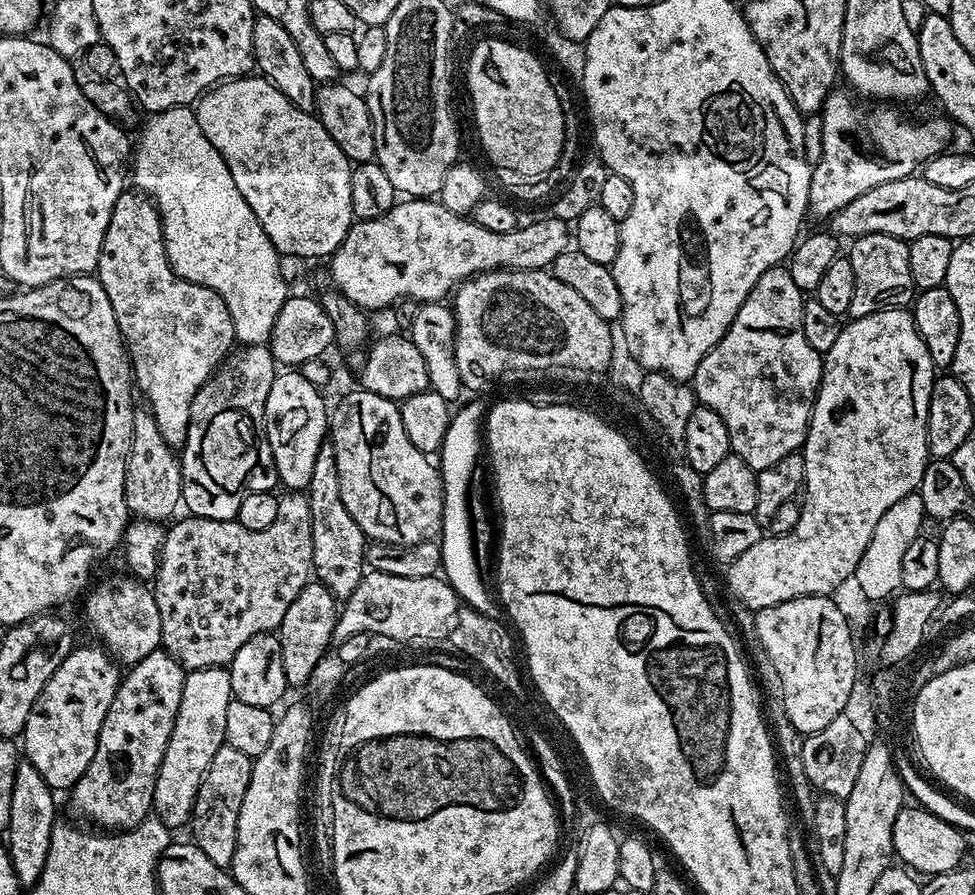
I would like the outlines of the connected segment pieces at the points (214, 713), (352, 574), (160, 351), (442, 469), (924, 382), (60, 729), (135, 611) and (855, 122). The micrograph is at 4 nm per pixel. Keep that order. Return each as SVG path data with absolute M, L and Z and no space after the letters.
M227 667L203 668L197 672L189 671L184 677L182 686L182 702L178 702L178 718L174 718L174 730L170 734L170 742L166 742L166 750L162 758L162 766L158 770L158 778L154 782L154 798L152 812L155 819L161 820L170 830L176 830L192 819L194 802L198 798L198 790L202 786L202 778L218 750L225 744L226 706L233 700L232 683Z
M325 442L318 450L318 458L314 461L314 471L310 473L306 495L312 515L314 538L312 567L315 579L325 584L337 601L343 602L350 594L354 594L358 582L366 571L364 562L366 537L358 522L350 518L350 510L346 510L346 505L342 502L342 490L338 486L338 462L334 458L331 443Z
M125 190L118 202L114 202L114 214L110 214L110 226L106 226L106 238L102 242L102 254L98 258L95 275L110 298L110 306L114 306L114 318L128 349L135 387L139 395L141 392L148 399L147 411L158 422L160 433L170 447L173 450L183 449L192 399L223 364L225 356L233 351L237 343L235 340L238 340L226 302L214 290L183 280L170 266L160 212L139 190Z
M474 400L459 408L453 413L450 426L447 427L446 438L443 439L443 446L438 453L438 471L443 482L443 526L441 528L441 567L445 579L456 595L469 608L480 612L483 616L490 617L492 620L503 621L506 613L503 607L490 596L484 582L480 576L478 562L474 554L474 544L472 542L472 526L470 524L470 508L468 506L468 492L470 482L474 474L474 466L478 460L479 452L482 452L482 423L487 413L487 403Z
M887 308L881 312L870 314L866 318L849 319L841 327L838 338L834 341L834 346L830 346L830 350L823 353L822 356L820 388L816 392L816 401L812 407L808 437L804 439L802 455L806 474L804 475L798 526L794 526L794 530L783 534L761 535L760 540L754 542L754 546L750 546L750 550L738 554L738 558L727 565L729 590L746 607L752 608L753 613L761 612L762 609L770 606L778 606L782 602L790 602L796 596L831 596L840 582L854 575L866 546L870 546L870 538L874 535L874 526L878 526L882 514L886 514L886 510L890 510L890 506L894 506L894 502L906 498L906 494L915 492L920 487L922 474L930 459L928 443L926 442L926 414L930 406L930 390L933 379L934 369L930 350L926 350L926 342L922 342L922 338L918 334L911 311L903 308Z
M73 647L72 653L54 670L50 682L38 694L34 706L30 710L30 718L26 718L26 726L22 733L23 755L32 763L34 770L46 778L53 790L71 789L73 784L82 778L86 766L90 766L90 758L94 758L94 750L98 750L98 734L102 730L102 722L106 718L106 710L110 710L110 702L114 702L114 694L122 679L122 668L114 662L103 647L80 648Z
M124 576L102 581L89 594L84 616L88 619L93 634L100 636L99 643L121 665L131 666L161 647L160 619L155 591L147 583Z
M834 90L826 98L824 107L819 113L822 120L822 152L821 158L816 164L812 165L812 177L810 178L810 194L808 195L808 216L824 216L824 218L831 217L833 212L842 210L842 206L846 206L850 202L854 202L854 198L858 198L858 194L866 194L866 190L870 190L874 186L882 186L882 182L890 182L898 178L906 178L913 175L931 156L936 156L939 152L949 151L952 140L952 131L954 125L947 116L937 114L937 116L928 116L925 120L907 120L902 113L899 112L899 107L893 106L888 102L861 102L855 95L849 94L847 91Z

